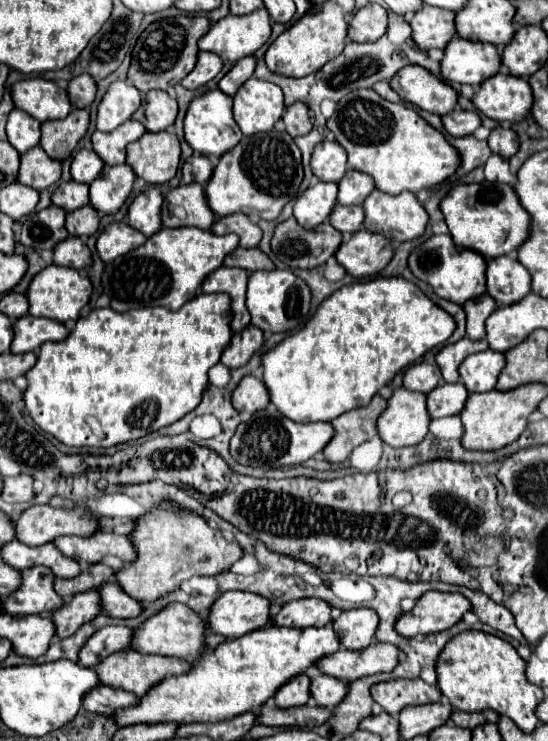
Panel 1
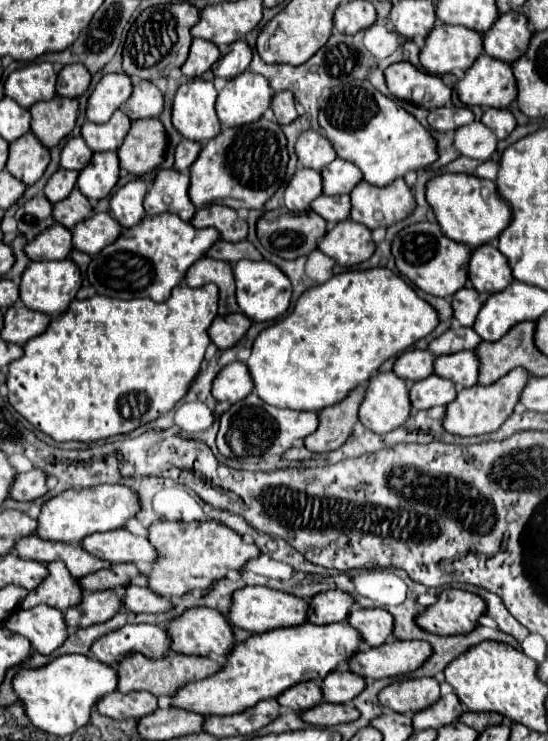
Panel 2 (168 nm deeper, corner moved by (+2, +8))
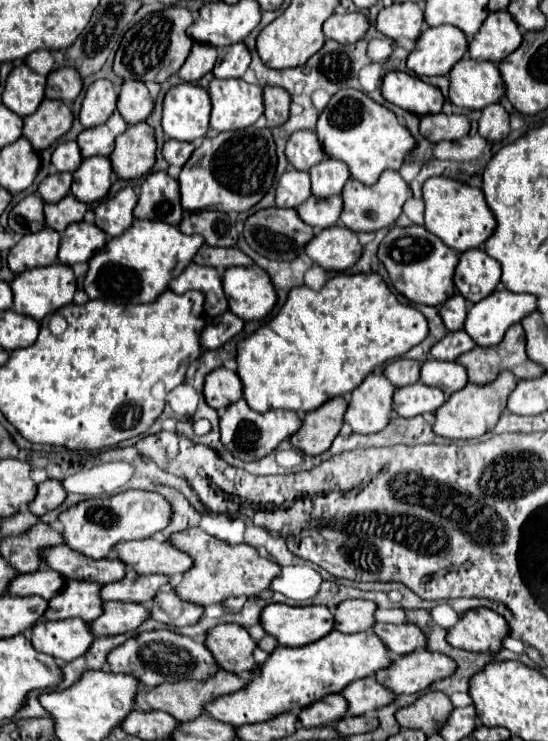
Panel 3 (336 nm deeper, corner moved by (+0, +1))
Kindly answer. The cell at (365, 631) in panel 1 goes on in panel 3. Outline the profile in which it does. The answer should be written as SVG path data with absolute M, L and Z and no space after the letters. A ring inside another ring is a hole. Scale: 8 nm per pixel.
M376 623L374 627L376 635L388 643L388 649L394 655L408 655L416 649L426 647L426 635L418 625L404 623L404 625L392 625L392 623Z

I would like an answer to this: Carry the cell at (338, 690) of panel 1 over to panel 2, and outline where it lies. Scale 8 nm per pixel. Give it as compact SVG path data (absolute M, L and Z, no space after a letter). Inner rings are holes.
M332 670L320 684L324 702L344 704L354 700L366 686L366 680L350 670Z

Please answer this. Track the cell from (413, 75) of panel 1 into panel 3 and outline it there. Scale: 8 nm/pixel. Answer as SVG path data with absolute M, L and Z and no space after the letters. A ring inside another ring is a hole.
M390 71L384 75L382 97L388 103L420 117L440 113L444 103L444 97L438 87L428 85L422 79L400 71Z

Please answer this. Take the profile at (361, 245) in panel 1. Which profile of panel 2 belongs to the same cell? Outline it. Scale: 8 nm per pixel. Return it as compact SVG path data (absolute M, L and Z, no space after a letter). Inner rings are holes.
M348 218L332 226L330 232L326 232L326 236L318 242L318 248L336 260L336 264L350 268L366 262L374 254L376 244L372 240L370 228Z

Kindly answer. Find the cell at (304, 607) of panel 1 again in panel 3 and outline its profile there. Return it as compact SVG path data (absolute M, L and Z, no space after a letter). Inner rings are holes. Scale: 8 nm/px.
M348 599L340 603L334 611L336 617L336 631L342 633L360 633L360 631L370 631L374 627L374 611L376 611L374 601L362 601L362 599Z

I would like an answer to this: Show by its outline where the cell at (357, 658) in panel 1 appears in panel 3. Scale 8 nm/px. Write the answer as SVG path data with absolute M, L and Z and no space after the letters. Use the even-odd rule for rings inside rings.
M424 649L394 661L392 667L376 675L376 679L380 679L380 683L390 691L394 691L396 695L402 695L402 693L424 691L434 681L454 675L454 671L456 671L454 659Z

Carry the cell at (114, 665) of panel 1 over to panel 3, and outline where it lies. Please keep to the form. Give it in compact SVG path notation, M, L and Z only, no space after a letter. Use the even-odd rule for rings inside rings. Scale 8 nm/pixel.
M218 669L218 673L208 679L206 683L168 683L168 685L160 685L152 691L140 691L140 695L136 697L136 707L142 709L142 711L164 711L168 715L172 715L174 719L178 721L194 721L198 719L202 713L204 713L204 707L218 699L220 695L230 695L230 693L236 693L240 689L246 687L246 681L240 679L238 675L230 673L230 671L224 671L224 669Z

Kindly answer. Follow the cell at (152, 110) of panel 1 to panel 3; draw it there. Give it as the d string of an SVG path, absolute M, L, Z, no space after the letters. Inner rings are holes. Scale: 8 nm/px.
M124 81L118 93L118 111L128 125L146 121L154 109L154 99L150 97L142 81Z

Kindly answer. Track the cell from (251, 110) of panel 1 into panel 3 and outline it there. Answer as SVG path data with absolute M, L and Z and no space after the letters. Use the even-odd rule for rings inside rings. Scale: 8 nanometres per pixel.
M212 79L208 95L212 101L210 129L218 133L250 127L264 113L262 89L244 79Z

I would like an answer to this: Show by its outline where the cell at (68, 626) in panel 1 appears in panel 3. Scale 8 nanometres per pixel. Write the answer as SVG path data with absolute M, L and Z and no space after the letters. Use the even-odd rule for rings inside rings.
M112 603L104 605L104 615L90 623L96 637L110 637L120 633L136 631L144 621L150 619L150 607L142 603Z

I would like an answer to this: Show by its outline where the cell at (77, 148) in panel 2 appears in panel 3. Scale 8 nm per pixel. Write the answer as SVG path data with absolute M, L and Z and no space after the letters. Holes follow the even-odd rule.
M76 141L60 143L52 153L52 165L56 167L56 171L74 173L76 167L80 167L80 163L82 163L82 157L80 157L80 149L78 149Z

